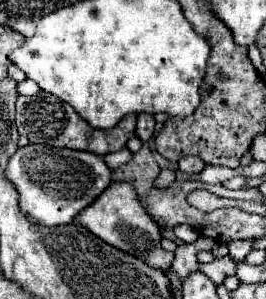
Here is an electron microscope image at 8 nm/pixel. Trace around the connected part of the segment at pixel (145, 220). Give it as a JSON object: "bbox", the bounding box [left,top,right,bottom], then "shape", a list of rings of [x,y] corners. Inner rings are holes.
{"bbox":[76,182,174,270],"shape":[[[112,182],[90,206],[86,206],[76,218],[78,224],[82,224],[84,228],[88,228],[94,236],[102,238],[104,242],[130,252],[132,256],[138,256],[140,260],[144,260],[146,264],[150,264],[152,268],[160,268],[166,270],[170,268],[170,262],[174,258],[174,254],[164,252],[160,248],[160,228],[158,224],[152,220],[152,216],[142,208],[138,194],[134,190],[134,186],[130,182]]]}

